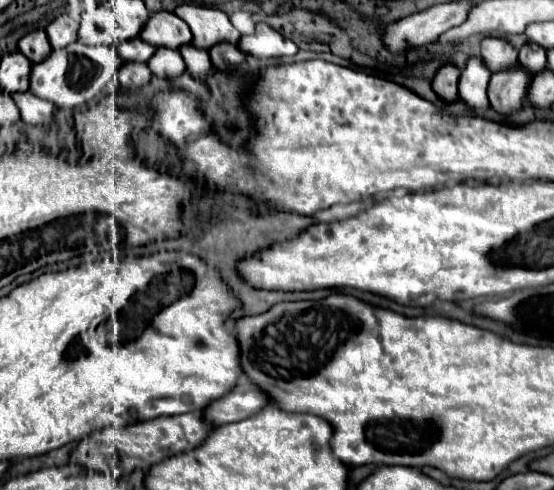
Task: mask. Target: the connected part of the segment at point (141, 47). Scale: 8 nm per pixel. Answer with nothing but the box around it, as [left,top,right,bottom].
[119,37,155,63]

